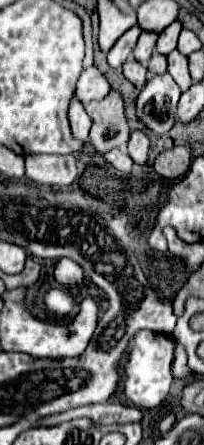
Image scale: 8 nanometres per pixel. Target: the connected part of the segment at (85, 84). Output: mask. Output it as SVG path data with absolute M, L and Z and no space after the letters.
M91 65L91 67L83 69L83 73L77 81L75 95L79 101L83 101L83 105L87 105L93 99L103 99L109 93L109 89L111 89L111 85L109 85L107 77L95 65Z

